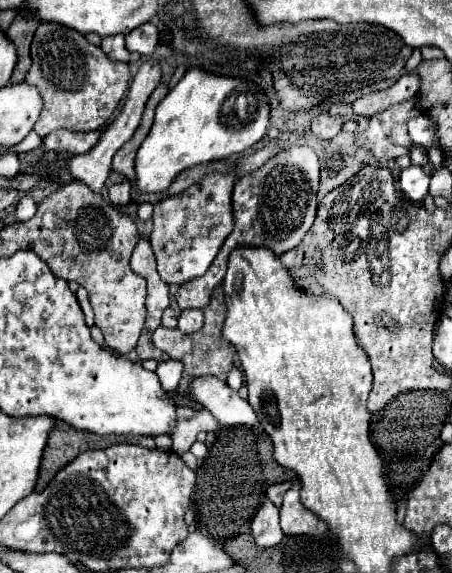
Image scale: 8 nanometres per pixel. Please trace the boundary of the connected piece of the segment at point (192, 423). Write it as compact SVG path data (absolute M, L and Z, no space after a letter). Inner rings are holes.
M179 407L177 415L179 415L179 423L171 435L171 439L173 439L171 451L177 453L179 457L189 451L189 447L195 443L195 437L199 431L217 433L221 429L221 423L217 419L213 419L213 415L205 409L195 411L191 407Z

